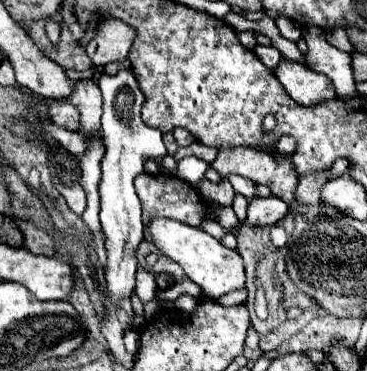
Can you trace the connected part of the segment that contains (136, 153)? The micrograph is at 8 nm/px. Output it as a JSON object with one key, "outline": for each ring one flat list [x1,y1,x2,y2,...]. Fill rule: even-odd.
{"outline":[[131,68,119,70,117,74,101,74,99,88,103,92,103,116,101,116,101,136,105,142,105,156,101,162,103,178,99,184,101,192,101,226,105,234,105,250,107,250,107,288,109,298,121,302,125,296,129,298,135,288,135,270,137,270,137,248,143,242,145,224,141,220,141,204,133,188,135,176,143,172,147,158,163,158,167,156,165,144,161,140,161,132,157,128,147,126,141,120,141,104,145,104,145,96,135,80]]}

